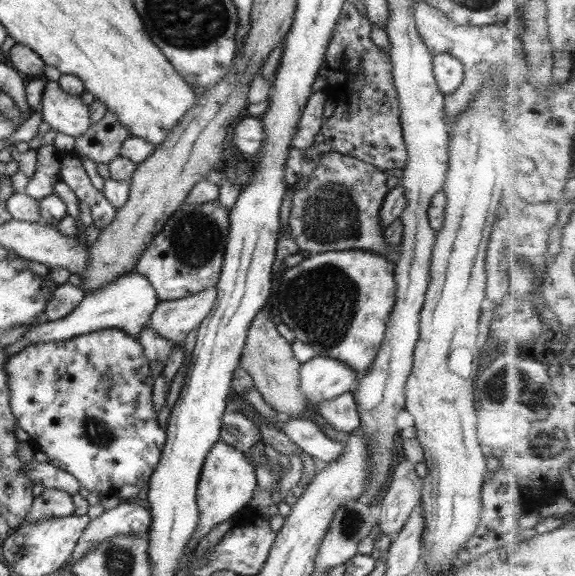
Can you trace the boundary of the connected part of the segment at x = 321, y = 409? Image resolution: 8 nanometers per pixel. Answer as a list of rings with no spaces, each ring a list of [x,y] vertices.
[[[348,391],[317,402],[312,412],[322,416],[327,424],[338,432],[356,431],[359,428],[359,418],[356,403],[353,400],[351,391]]]

